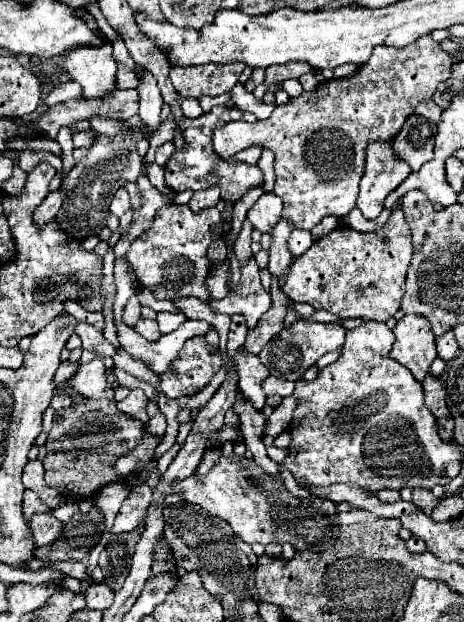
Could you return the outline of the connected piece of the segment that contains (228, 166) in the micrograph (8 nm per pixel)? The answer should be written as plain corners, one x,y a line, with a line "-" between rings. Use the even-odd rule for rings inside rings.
214,106
208,114
202,114
194,120
184,118
184,148
176,150
168,164
164,166
166,172
166,184
174,192
184,192
186,188
192,190
206,190
214,184
220,182
222,188
222,200
240,200
250,188
264,186
264,176
262,170
254,164
242,164
242,162
228,162
216,156
212,148
212,128
216,124
224,124
228,120
240,120
240,110
238,108
224,108
224,106

